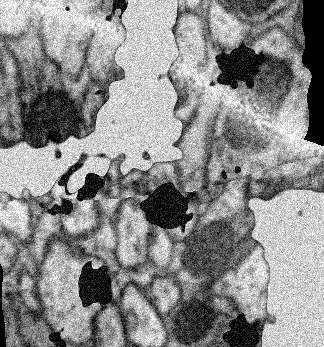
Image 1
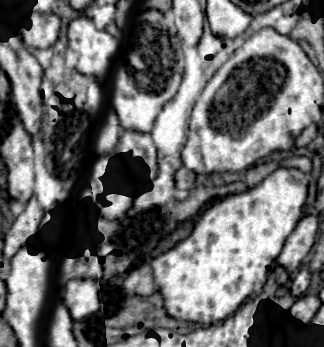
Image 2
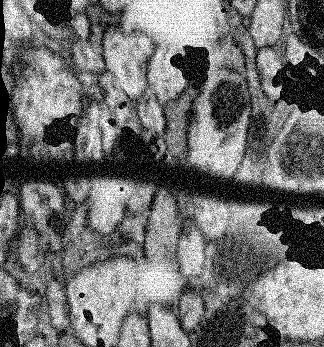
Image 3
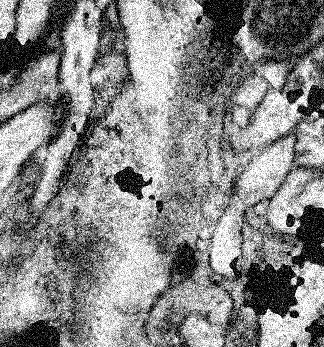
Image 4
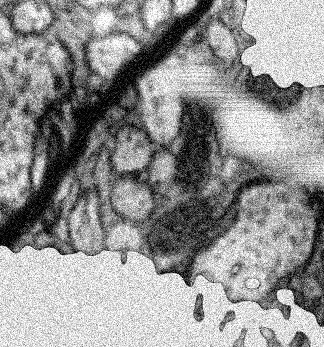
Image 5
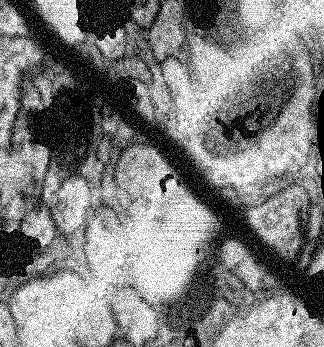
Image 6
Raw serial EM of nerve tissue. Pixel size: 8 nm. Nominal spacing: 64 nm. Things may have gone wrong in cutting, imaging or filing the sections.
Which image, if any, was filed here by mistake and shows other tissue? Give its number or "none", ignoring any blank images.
4

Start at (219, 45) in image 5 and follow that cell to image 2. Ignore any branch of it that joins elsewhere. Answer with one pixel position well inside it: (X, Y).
(188, 14)

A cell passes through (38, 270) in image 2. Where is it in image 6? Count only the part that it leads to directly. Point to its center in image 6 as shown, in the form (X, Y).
(45, 309)

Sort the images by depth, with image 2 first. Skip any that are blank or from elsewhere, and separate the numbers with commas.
2, 1, 3, 6, 5

